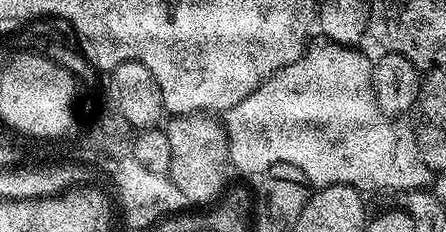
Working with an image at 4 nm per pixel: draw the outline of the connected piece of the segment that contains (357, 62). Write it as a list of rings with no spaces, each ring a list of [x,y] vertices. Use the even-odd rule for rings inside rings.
[[[327,39],[313,40],[311,44],[305,48],[303,55],[298,59],[294,59],[294,63],[283,65],[274,75],[270,75],[270,79],[266,79],[258,88],[250,95],[246,95],[246,99],[242,99],[242,103],[238,103],[234,107],[230,107],[222,117],[224,122],[224,130],[228,133],[228,160],[231,168],[236,169],[240,173],[252,173],[251,175],[259,175],[262,171],[266,171],[270,167],[274,167],[278,163],[290,163],[290,167],[298,167],[298,171],[302,171],[302,175],[306,175],[309,186],[316,189],[325,189],[328,185],[353,185],[355,189],[367,191],[367,189],[408,189],[413,188],[412,185],[412,169],[408,166],[408,161],[404,157],[396,157],[396,129],[391,120],[385,117],[384,112],[378,107],[376,96],[372,90],[372,66],[373,58],[367,57],[364,53],[359,53],[359,48],[351,45],[339,45],[336,41]]]

